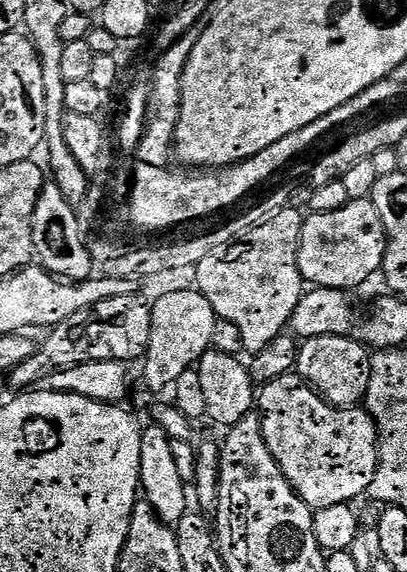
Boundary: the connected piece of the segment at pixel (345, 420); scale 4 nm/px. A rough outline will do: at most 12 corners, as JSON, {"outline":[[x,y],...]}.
{"outline":[[302,375],[261,388],[263,432],[313,510],[350,505],[381,472],[363,406]]}

